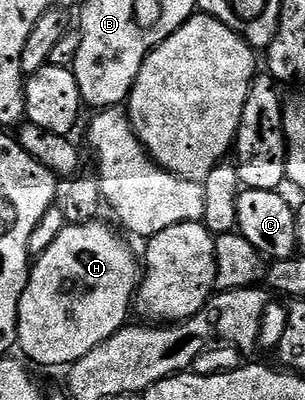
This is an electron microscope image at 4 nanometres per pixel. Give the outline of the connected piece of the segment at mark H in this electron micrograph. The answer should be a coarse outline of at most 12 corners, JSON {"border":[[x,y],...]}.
{"border":[[65,226],[31,264],[19,354],[67,368],[129,322],[119,230]]}

